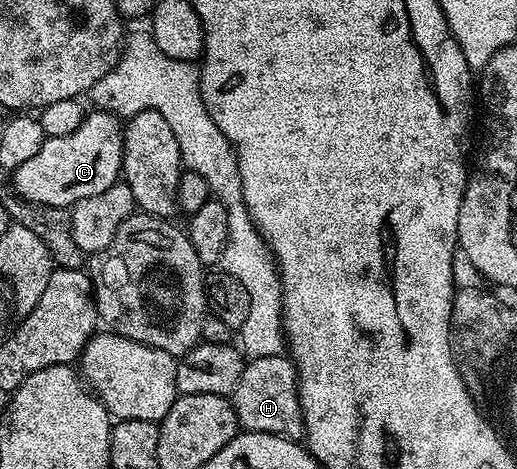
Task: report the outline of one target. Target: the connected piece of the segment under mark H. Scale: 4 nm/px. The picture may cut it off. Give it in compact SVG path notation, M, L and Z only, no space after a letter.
M288 355L251 359L245 364L236 390L230 395L241 430L249 433L272 433L287 441L304 437L304 416L300 410L300 382L296 366Z

